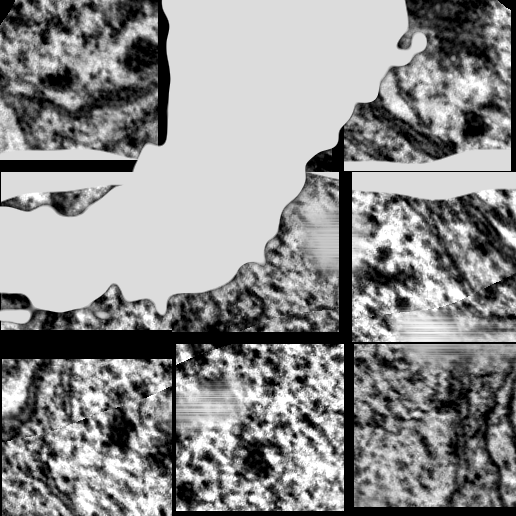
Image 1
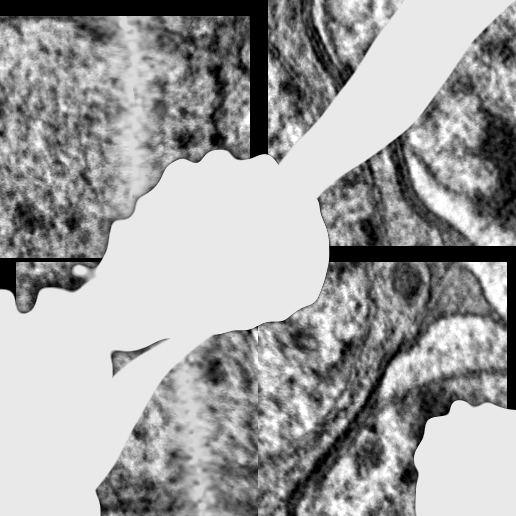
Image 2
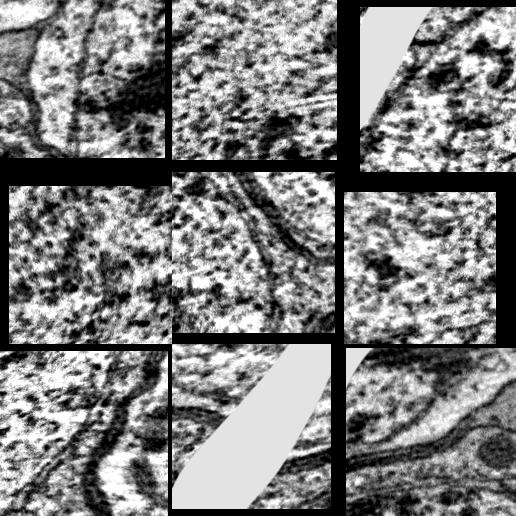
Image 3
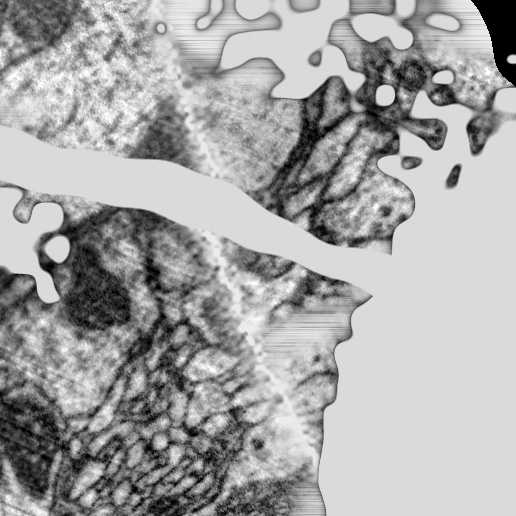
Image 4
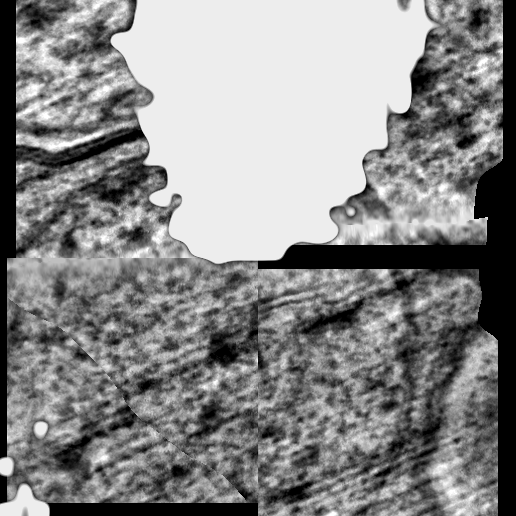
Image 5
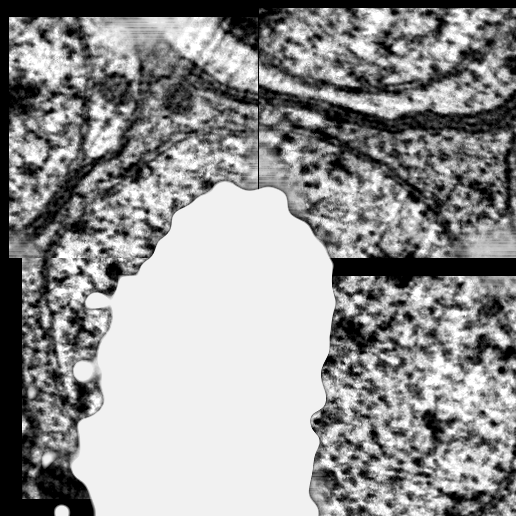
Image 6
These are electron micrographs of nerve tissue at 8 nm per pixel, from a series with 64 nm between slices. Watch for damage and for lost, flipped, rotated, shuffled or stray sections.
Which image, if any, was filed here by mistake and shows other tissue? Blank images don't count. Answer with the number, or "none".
4

